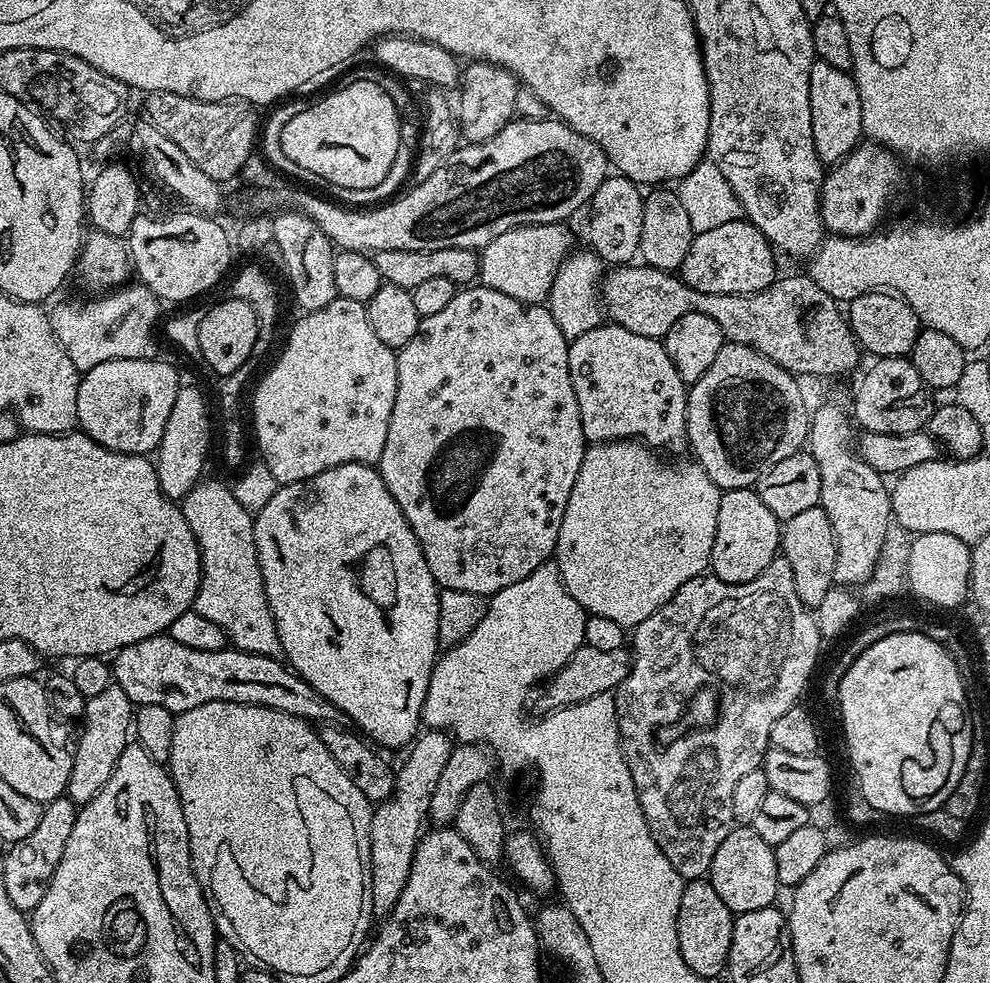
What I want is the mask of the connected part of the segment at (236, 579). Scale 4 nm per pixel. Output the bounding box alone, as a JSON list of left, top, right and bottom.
[182,461,280,656]

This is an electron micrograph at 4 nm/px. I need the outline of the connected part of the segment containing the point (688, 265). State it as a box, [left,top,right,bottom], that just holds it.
[678,218,777,294]

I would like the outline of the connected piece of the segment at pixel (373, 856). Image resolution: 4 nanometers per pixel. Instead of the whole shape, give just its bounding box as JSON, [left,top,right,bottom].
[370,730,454,918]

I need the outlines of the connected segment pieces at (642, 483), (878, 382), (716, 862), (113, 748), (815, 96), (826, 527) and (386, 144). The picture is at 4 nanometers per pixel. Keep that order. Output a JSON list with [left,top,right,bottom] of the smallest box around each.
[[554,438,722,630],[850,356,933,434],[706,826,782,914],[67,684,134,806],[810,60,864,166],[780,506,836,610],[284,78,401,193]]

